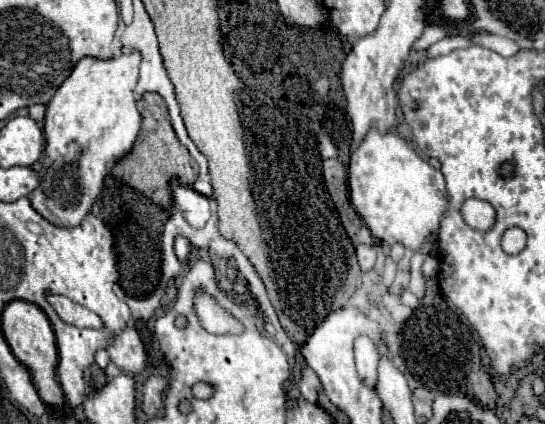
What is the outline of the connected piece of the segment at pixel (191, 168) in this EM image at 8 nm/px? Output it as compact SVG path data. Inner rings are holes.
M147 92L147 94L143 94L141 102L145 102L145 106L141 110L141 114L143 114L141 132L139 132L131 152L115 164L113 176L117 180L121 180L123 184L129 184L131 188L143 192L155 204L169 208L169 204L171 204L171 190L169 190L171 178L179 178L183 184L191 186L198 176L198 166L191 158L189 150L179 142L173 126L171 126L165 100L155 92ZM163 142L165 142L165 148L163 148Z

